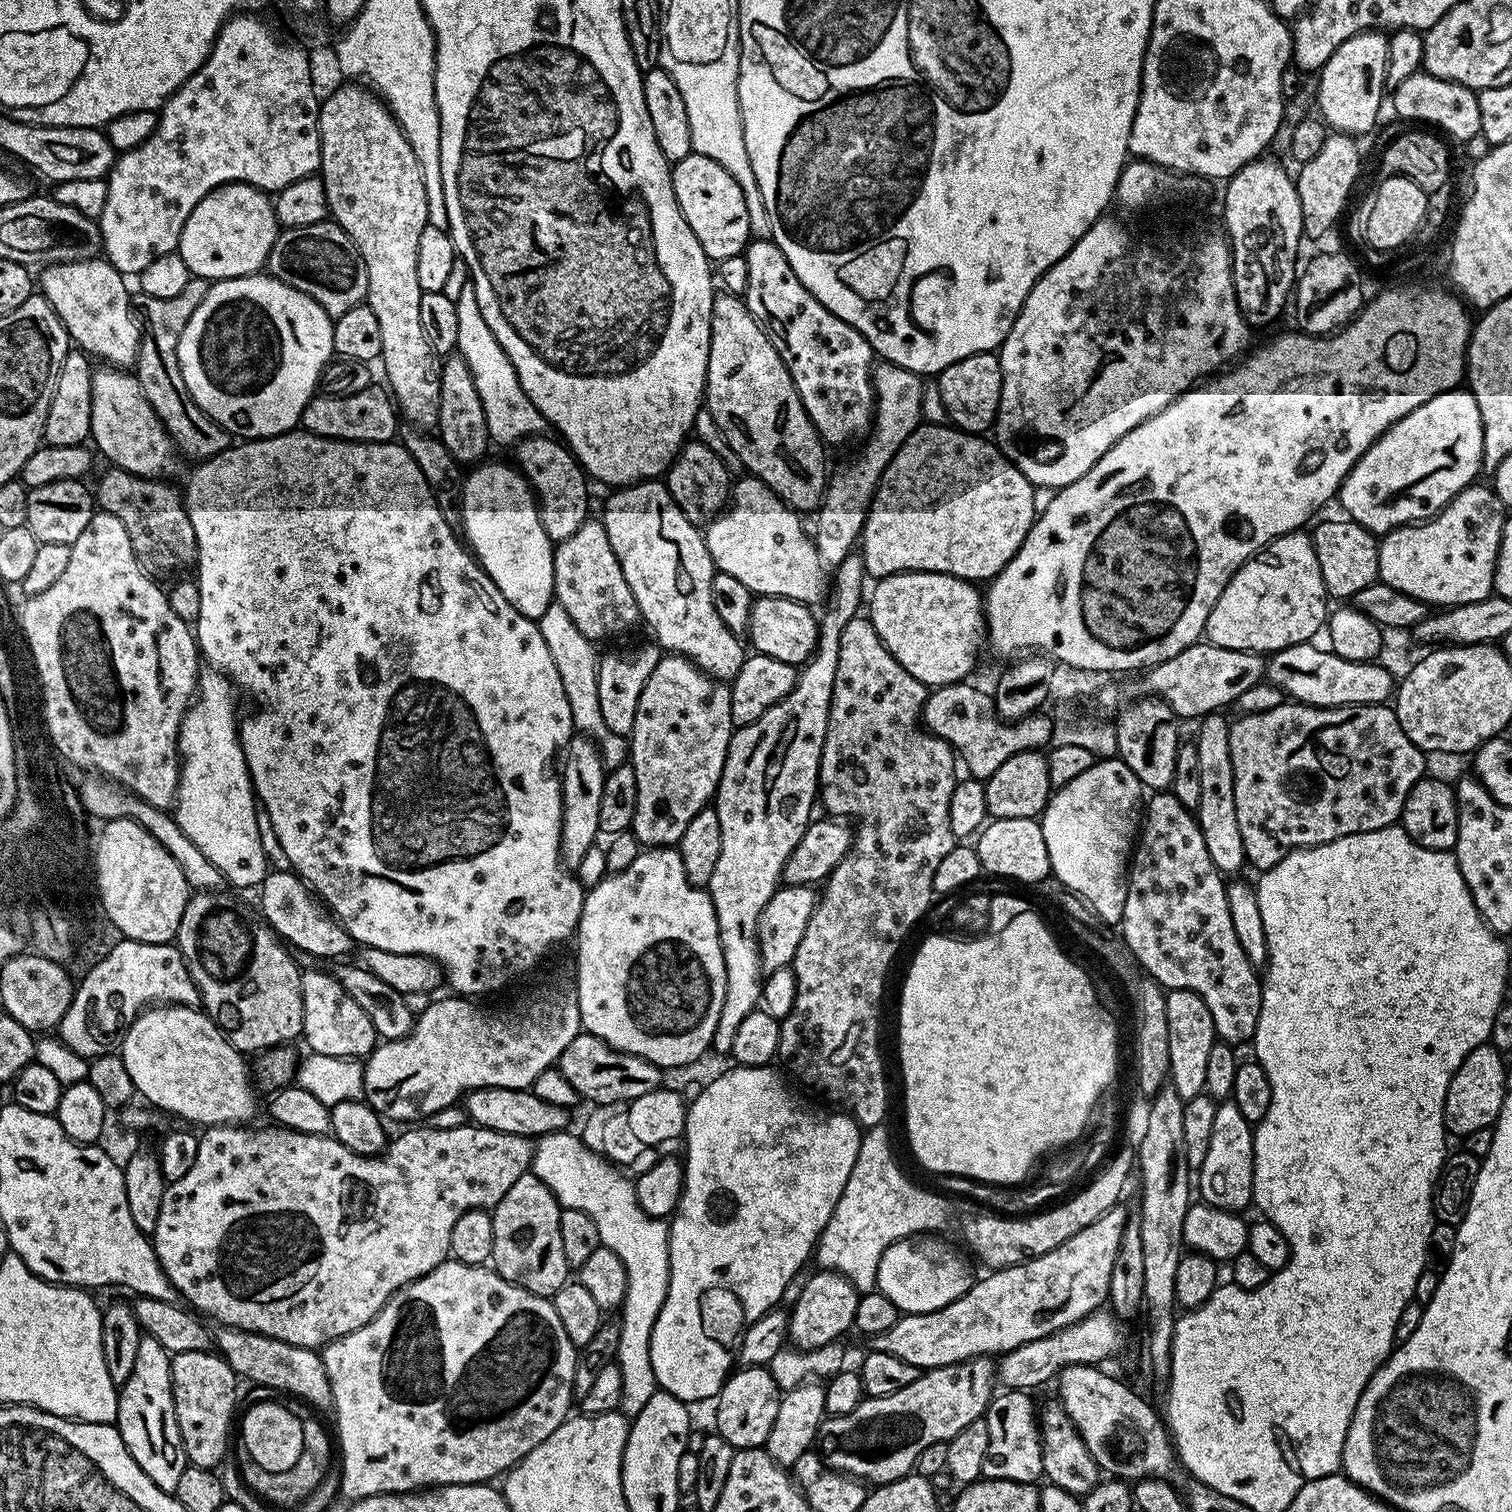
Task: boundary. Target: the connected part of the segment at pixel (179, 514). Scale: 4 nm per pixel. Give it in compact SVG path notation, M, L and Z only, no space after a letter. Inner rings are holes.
M115 466L107 470L109 472L101 474L96 488L94 484L95 503L99 511L114 514L114 518L126 526L126 535L130 538L140 569L153 578L187 573L184 571L196 563L198 542L194 538L181 493L177 489L175 492L168 482L160 478L135 476Z

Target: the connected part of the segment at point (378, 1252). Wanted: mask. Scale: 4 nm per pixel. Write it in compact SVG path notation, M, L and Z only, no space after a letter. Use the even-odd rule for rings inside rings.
M468 1122L461 1124L459 1128L433 1128L431 1126L409 1127L412 1128L409 1132L402 1133L397 1140L395 1137L378 1156L359 1156L358 1154L354 1154L354 1150L342 1146L342 1142L338 1142L336 1137L331 1134L322 1136L319 1136L318 1134L304 1134L302 1132L295 1132L290 1128L281 1128L279 1126L267 1126L268 1128L252 1127L256 1126L217 1124L215 1126L205 1127L203 1131L199 1133L198 1154L194 1158L194 1166L190 1166L190 1170L186 1170L186 1174L182 1174L182 1178L171 1181L164 1189L164 1193L162 1194L162 1210L158 1210L158 1226L150 1234L152 1247L155 1248L156 1256L160 1259L162 1270L168 1275L168 1281L176 1287L177 1293L179 1293L183 1299L185 1296L185 1298L189 1300L187 1303L191 1305L197 1313L207 1317L209 1321L217 1320L217 1325L220 1326L241 1328L243 1332L257 1332L263 1336L281 1340L287 1344L311 1348L313 1350L323 1349L324 1345L331 1342L331 1340L341 1340L346 1334L350 1334L354 1330L366 1326L366 1322L370 1322L379 1314L382 1310L382 1306L388 1304L388 1300L398 1291L398 1289L402 1286L406 1286L411 1280L417 1280L419 1276L430 1274L430 1270L437 1268L443 1260L449 1259L452 1250L452 1247L450 1246L450 1234L454 1234L454 1222L458 1222L458 1218L462 1214L466 1214L470 1211L471 1208L482 1208L485 1210L495 1208L498 1202L502 1202L506 1190L510 1190L510 1186L514 1186L514 1182L518 1182L518 1178L525 1176L532 1167L532 1150L534 1144L529 1137L519 1136L518 1134L506 1134L505 1132L499 1132L498 1130L473 1126Z

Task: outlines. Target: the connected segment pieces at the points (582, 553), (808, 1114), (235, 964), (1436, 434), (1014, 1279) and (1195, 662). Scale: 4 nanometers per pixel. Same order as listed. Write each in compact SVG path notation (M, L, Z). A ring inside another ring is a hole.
M599 519L585 520L581 528L570 534L570 538L559 541L555 545L552 561L555 603L560 604L566 614L570 614L574 626L582 630L587 640L608 640L641 623L638 602L622 574L622 566L616 560L610 538Z
M741 1064L739 1066L731 1066L725 1070L721 1076L716 1076L700 1093L697 1094L693 1100L687 1105L687 1116L685 1118L685 1126L683 1128L682 1140L688 1143L688 1160L684 1164L684 1193L680 1196L680 1205L677 1206L674 1215L670 1220L670 1227L668 1230L668 1257L670 1258L670 1274L668 1275L668 1293L666 1294L666 1302L662 1302L662 1310L658 1310L658 1318L654 1322L654 1330L650 1334L650 1366L654 1366L654 1378L657 1385L661 1389L668 1391L674 1396L676 1400L683 1400L685 1402L693 1402L692 1400L708 1400L720 1395L720 1388L723 1386L725 1380L728 1379L730 1373L733 1371L734 1361L737 1359L740 1346L744 1343L744 1331L748 1329L754 1322L758 1322L758 1318L762 1318L766 1313L772 1311L773 1308L780 1304L782 1298L782 1290L785 1290L786 1284L790 1282L796 1273L803 1269L813 1255L816 1247L816 1242L823 1232L826 1222L832 1216L834 1206L838 1202L838 1198L842 1194L842 1190L846 1186L846 1182L850 1178L850 1170L854 1170L854 1162L858 1158L858 1150L860 1149L860 1138L862 1129L857 1124L854 1117L849 1116L843 1110L829 1110L827 1107L815 1108L812 1104L807 1104L778 1073L775 1072L775 1067L772 1066L746 1066Z
M228 890L193 891L189 895L188 905L182 914L182 922L175 938L175 943L184 955L186 966L200 991L203 1011L207 1012L221 1032L228 1037L228 1042L241 1054L255 1054L266 1048L279 1048L292 1042L295 1036L297 1039L304 1031L300 989L302 968L292 961L293 953L268 927L263 915L253 905L252 908L243 904L238 897L231 896Z
M1457 386L1450 392L1443 392L1430 402L1422 402L1418 410L1410 410L1406 418L1394 422L1358 458L1350 474L1342 482L1338 493L1338 504L1344 507L1343 515L1358 522L1374 534L1390 532L1403 524L1418 524L1436 516L1447 504L1481 475L1484 463L1484 431L1482 414L1478 402L1470 390Z
M1112 1208L1090 1222L1086 1230L1078 1230L1074 1238L1066 1238L1062 1246L1038 1258L989 1271L984 1274L988 1276L981 1280L979 1277L962 1298L945 1308L901 1315L890 1330L871 1337L871 1347L894 1354L894 1358L902 1358L902 1362L910 1362L910 1366L927 1370L963 1364L965 1360L992 1358L1086 1318L1108 1299L1114 1258L1124 1225L1130 1219L1122 1208Z
M1197 642L1186 650L1182 650L1182 654L1174 654L1174 658L1156 665L1155 668L1147 669L1146 676L1148 676L1148 688L1152 691L1149 693L1153 697L1165 700L1176 711L1177 717L1196 716L1195 718L1203 718L1212 712L1224 710L1227 704L1229 707L1245 690L1250 690L1250 686L1261 683L1265 672L1266 660L1261 653L1230 650L1217 644Z

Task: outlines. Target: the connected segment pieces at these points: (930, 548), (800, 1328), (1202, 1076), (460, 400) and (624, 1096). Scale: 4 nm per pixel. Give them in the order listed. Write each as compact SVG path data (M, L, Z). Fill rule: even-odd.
M924 422L902 442L901 448L893 454L892 461L885 466L884 473L881 475L880 483L877 485L868 506L862 539L858 544L859 551L864 557L864 571L869 577L893 576L899 572L945 572L963 580L988 582L1008 565L1010 558L1014 558L1014 554L1022 546L1026 534L1031 530L1038 515L1038 504L1036 508L1035 496L1037 493L1034 491L1034 485L1005 458L1004 453L996 447L995 443L991 439L984 439L988 438L980 434L965 432L948 424Z
M828 1269L816 1272L810 1275L800 1299L789 1311L788 1340L799 1351L818 1349L839 1341L844 1332L851 1331L856 1321L857 1304L860 1301L857 1285L839 1272Z
M1174 988L1166 995L1166 1022L1170 1030L1170 1086L1182 1099L1189 1100L1204 1092L1210 1046L1218 1042L1214 1018L1210 1018L1210 1010L1206 1010L1206 1002L1198 994Z
M459 354L449 355L440 365L440 377L442 390L436 415L440 441L461 465L475 465L485 459L484 451L487 450L488 444L490 445L490 437L486 426L486 414L482 410L482 398L478 398L478 389L474 387L470 366L466 366Z
M581 1030L562 1050L558 1061L558 1067L562 1078L574 1086L574 1090L580 1095L581 1101L589 1105L625 1104L644 1094L649 1094L661 1087L662 1070L657 1064L651 1064L646 1058L635 1056L629 1052L623 1052L617 1048L611 1048L602 1038L592 1036L589 1032Z

